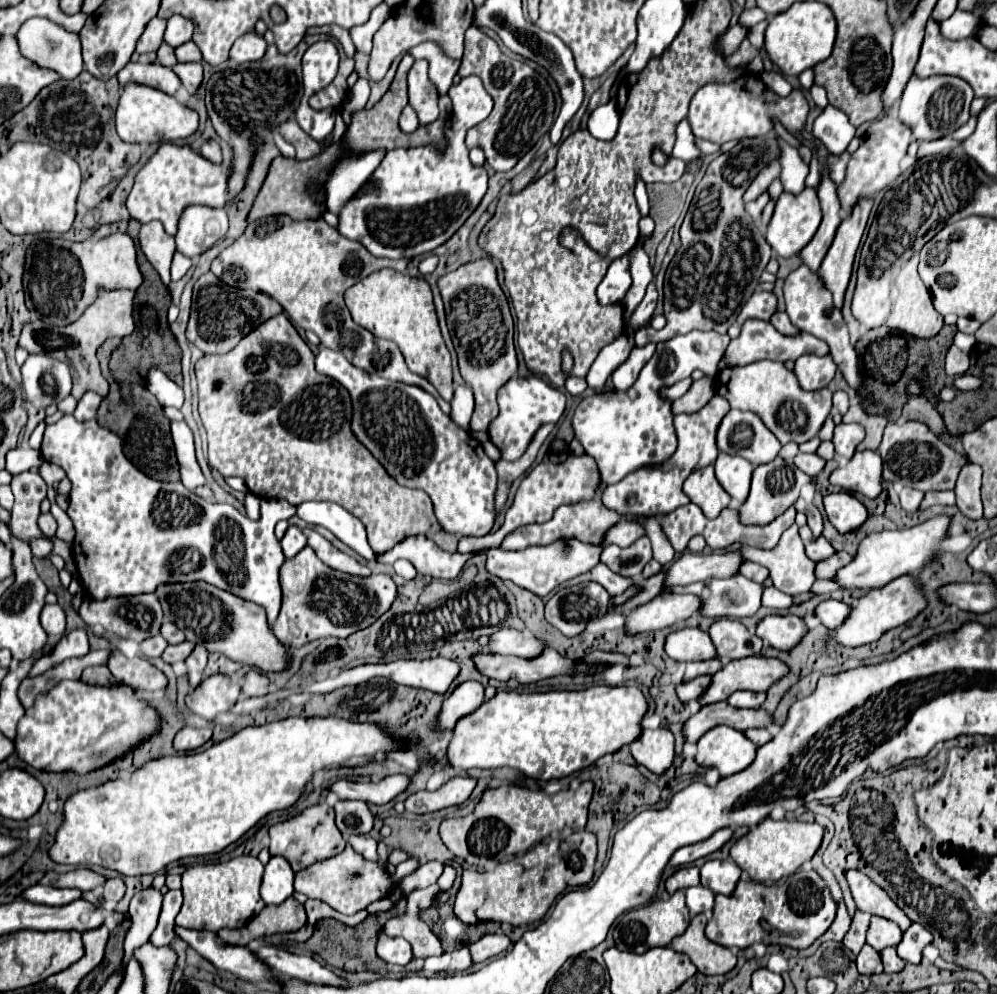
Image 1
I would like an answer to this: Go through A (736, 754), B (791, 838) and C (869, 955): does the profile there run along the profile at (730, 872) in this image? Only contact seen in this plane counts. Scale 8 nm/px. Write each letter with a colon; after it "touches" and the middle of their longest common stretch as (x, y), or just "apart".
A: apart
B: touches (735, 863)
C: apart

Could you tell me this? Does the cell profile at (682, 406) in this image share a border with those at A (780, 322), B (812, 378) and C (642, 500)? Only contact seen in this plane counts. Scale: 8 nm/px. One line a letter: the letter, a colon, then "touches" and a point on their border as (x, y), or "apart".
A: apart
B: apart
C: touches (697, 409)

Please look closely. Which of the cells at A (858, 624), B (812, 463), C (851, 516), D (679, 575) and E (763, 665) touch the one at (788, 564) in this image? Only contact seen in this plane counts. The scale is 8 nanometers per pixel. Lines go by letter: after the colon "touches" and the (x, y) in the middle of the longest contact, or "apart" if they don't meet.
A: apart
B: apart
C: apart
D: touches (742, 555)
E: apart

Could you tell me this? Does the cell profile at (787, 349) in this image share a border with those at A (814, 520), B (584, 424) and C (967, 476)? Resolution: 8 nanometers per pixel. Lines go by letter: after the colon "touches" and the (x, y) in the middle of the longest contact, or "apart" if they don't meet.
A: apart
B: touches (724, 355)
C: apart

